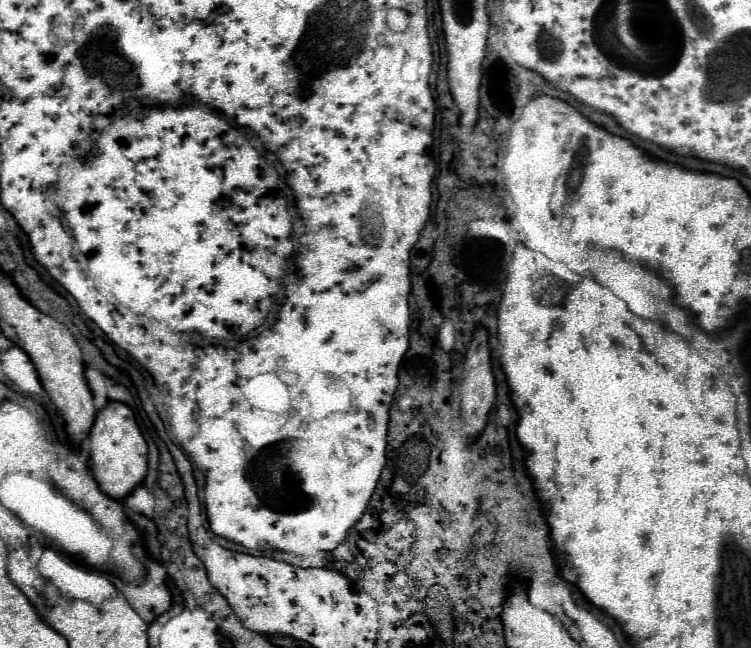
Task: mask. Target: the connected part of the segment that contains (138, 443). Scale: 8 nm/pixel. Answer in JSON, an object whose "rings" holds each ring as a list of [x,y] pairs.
{"rings":[[[108,402],[108,406],[98,412],[96,422],[88,436],[88,448],[90,448],[94,480],[98,482],[100,490],[106,496],[114,500],[124,500],[128,494],[136,490],[136,486],[144,482],[144,476],[148,472],[148,466],[146,466],[148,448],[134,420],[134,412],[126,404]]]}

